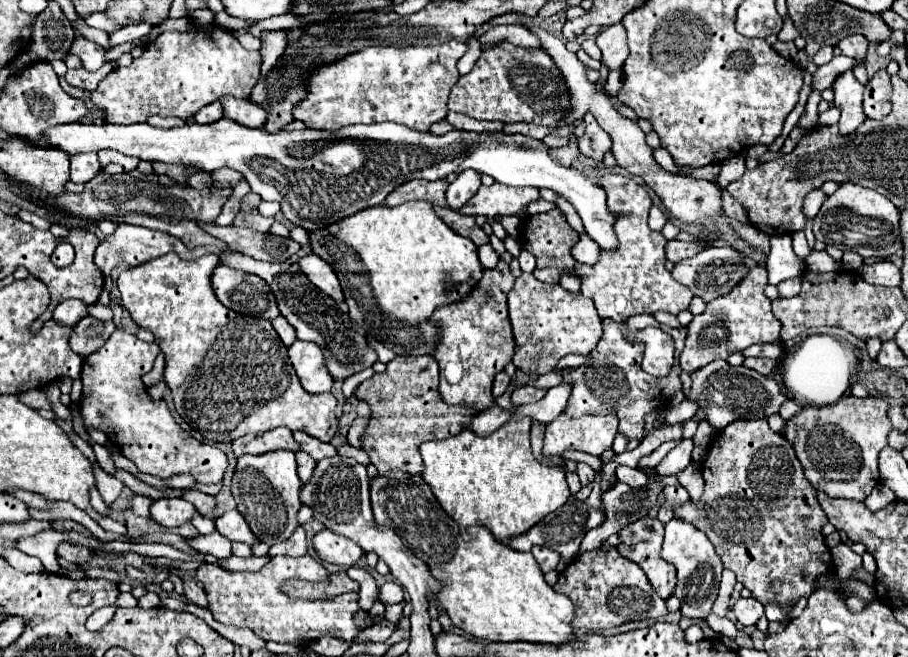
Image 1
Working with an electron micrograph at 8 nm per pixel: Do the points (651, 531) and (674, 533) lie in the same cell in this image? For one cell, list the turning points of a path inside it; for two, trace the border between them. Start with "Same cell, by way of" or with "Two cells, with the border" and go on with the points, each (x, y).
Two cells, with the border (664, 526), (661, 557), (667, 563), (675, 566), (677, 584), (674, 594)

